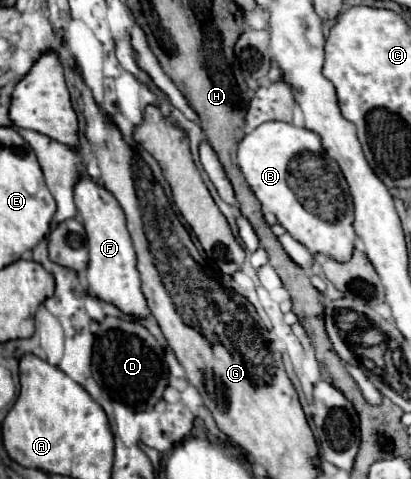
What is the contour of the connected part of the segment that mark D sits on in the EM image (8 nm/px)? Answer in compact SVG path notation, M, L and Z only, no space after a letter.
M105 317L99 323L93 345L93 373L97 383L119 403L135 411L149 411L161 399L167 387L167 363L163 347L157 339L137 321Z

